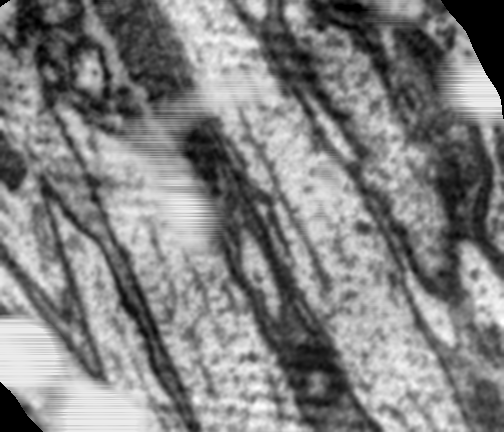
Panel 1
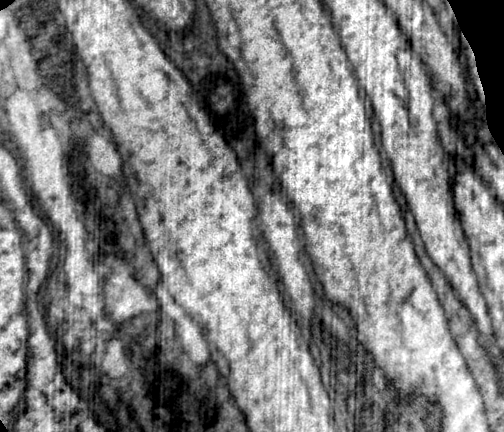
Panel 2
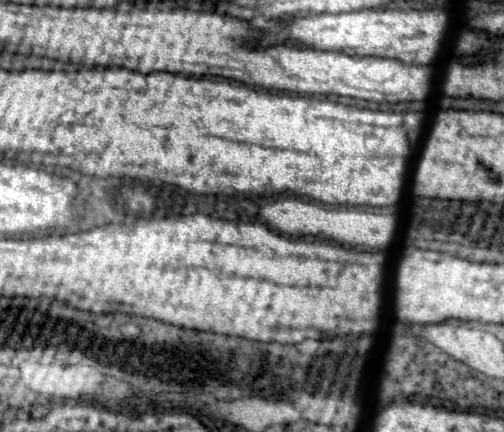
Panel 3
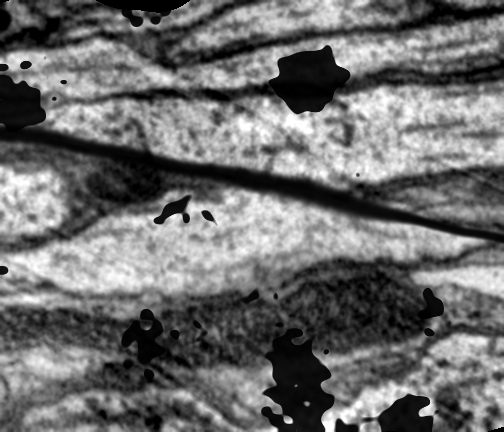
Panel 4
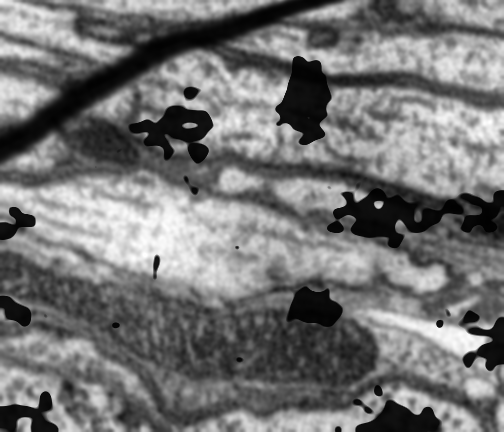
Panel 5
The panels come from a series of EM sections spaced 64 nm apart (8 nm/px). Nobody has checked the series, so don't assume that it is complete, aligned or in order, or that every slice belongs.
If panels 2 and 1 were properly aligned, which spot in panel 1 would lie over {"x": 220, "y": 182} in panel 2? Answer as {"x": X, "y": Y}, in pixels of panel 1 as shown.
{"x": 314, "y": 296}

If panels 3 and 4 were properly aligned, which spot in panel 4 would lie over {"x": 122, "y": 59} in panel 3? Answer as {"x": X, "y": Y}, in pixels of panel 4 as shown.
{"x": 69, "y": 89}

